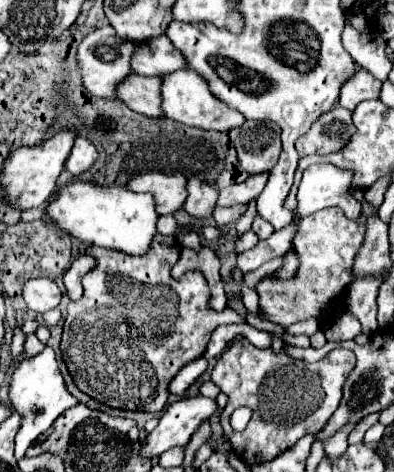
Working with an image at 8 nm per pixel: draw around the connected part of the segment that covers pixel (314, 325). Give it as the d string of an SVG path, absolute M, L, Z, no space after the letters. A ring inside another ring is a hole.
M310 318L306 322L298 322L298 324L292 324L288 328L284 328L290 336L298 336L298 334L306 334L306 336L312 336L314 332L320 330L320 322L316 318Z

